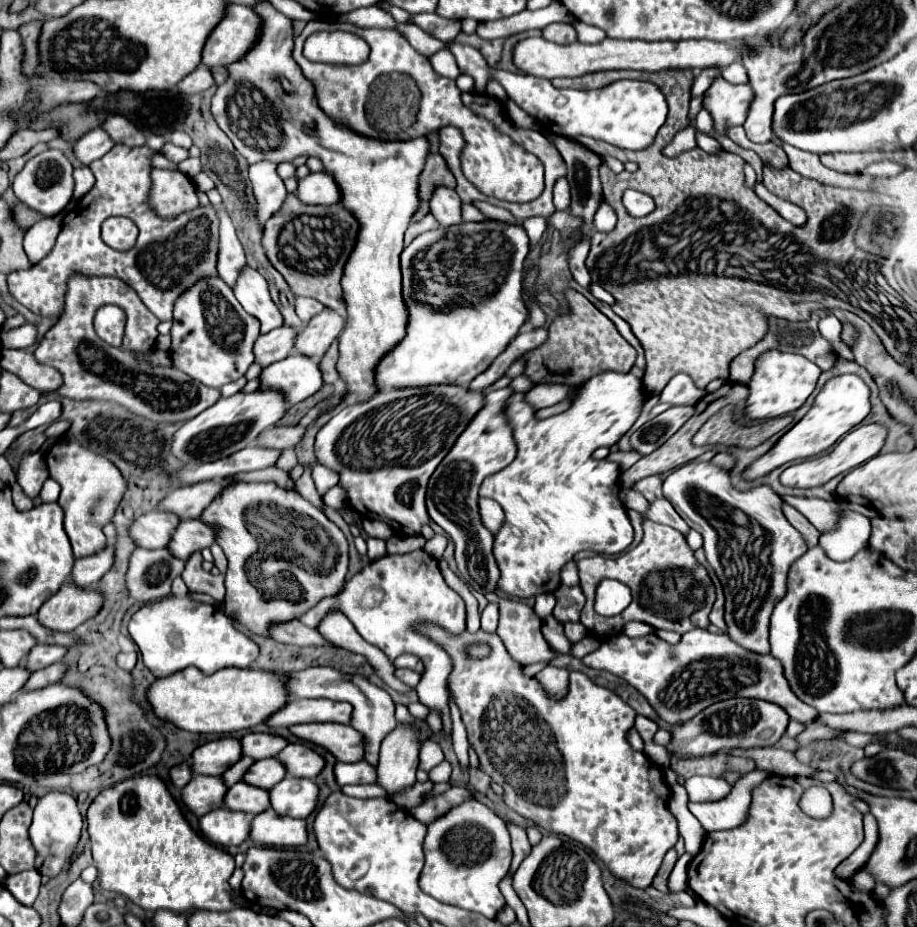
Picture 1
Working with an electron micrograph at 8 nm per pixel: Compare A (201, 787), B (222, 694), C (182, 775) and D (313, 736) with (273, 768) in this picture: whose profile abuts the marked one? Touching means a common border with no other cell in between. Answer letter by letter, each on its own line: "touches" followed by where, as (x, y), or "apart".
A: apart
B: apart
C: apart
D: apart

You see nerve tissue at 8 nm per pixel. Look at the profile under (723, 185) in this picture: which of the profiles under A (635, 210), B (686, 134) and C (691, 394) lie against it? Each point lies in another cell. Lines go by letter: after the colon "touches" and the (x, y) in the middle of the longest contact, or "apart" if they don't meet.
A: touches (642, 193)
B: touches (671, 140)
C: touches (688, 376)

